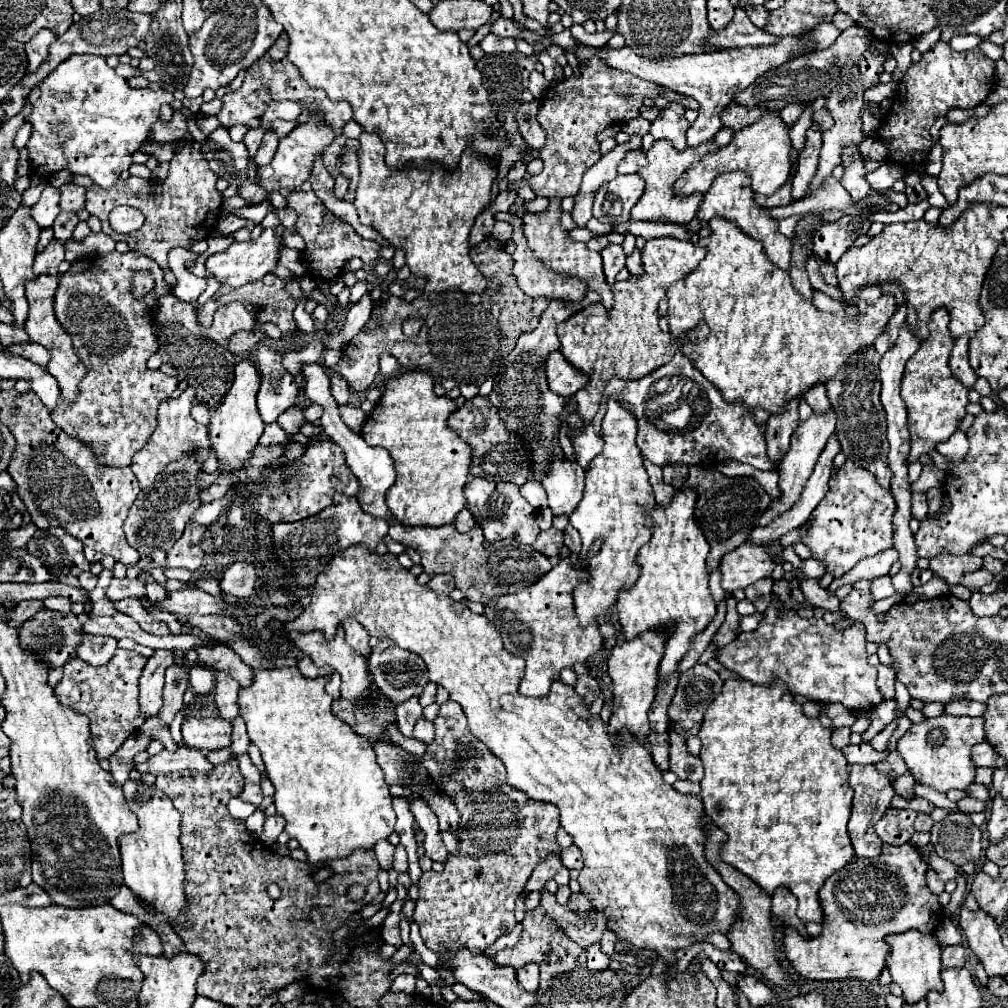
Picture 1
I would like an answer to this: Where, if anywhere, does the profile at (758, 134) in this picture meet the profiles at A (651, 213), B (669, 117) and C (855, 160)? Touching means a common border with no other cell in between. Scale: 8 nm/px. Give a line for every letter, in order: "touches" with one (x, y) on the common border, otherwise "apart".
A: touches (687, 170)
B: apart
C: apart

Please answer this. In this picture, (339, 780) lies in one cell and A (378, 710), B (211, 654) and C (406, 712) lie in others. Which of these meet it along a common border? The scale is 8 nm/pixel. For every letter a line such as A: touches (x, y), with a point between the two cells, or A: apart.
A: touches (348, 724)
B: touches (252, 681)
C: apart

